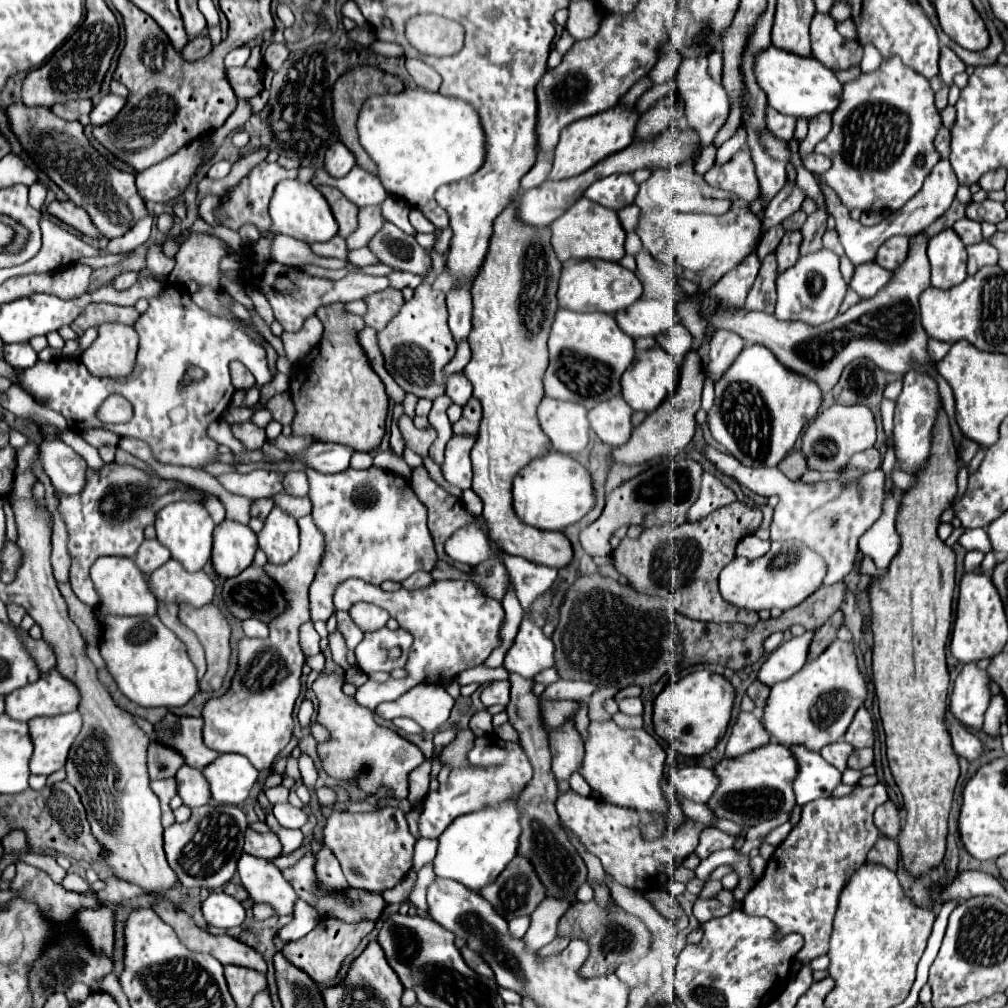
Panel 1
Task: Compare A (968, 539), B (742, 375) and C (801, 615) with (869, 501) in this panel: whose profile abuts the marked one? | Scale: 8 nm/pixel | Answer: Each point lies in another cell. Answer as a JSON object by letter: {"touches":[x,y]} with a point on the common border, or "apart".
{"A":"apart","B":{"touches":[747,465]},"C":{"touches":[832,583]}}

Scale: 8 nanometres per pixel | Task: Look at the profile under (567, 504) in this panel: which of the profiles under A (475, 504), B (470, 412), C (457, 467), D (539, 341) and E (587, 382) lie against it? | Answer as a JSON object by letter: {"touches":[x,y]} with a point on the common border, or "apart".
{"A":"apart","B":"apart","C":"apart","D":{"touches":[511,499]},"E":"apart"}

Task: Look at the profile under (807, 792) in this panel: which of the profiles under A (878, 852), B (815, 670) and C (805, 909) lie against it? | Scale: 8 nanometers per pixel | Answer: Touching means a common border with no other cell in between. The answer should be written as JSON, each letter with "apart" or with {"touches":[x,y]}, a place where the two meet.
{"A":"apart","B":{"touches":[805,747]},"C":{"touches":[816,799]}}

